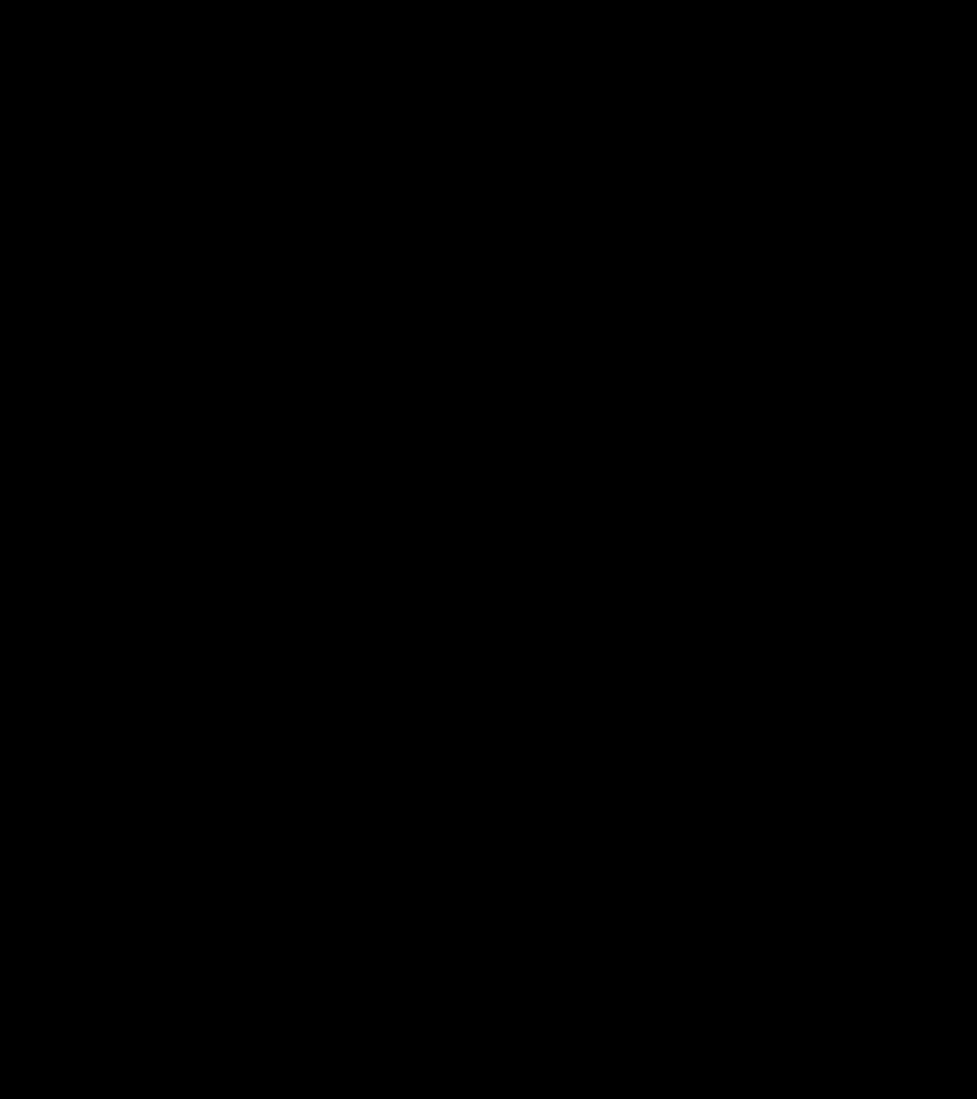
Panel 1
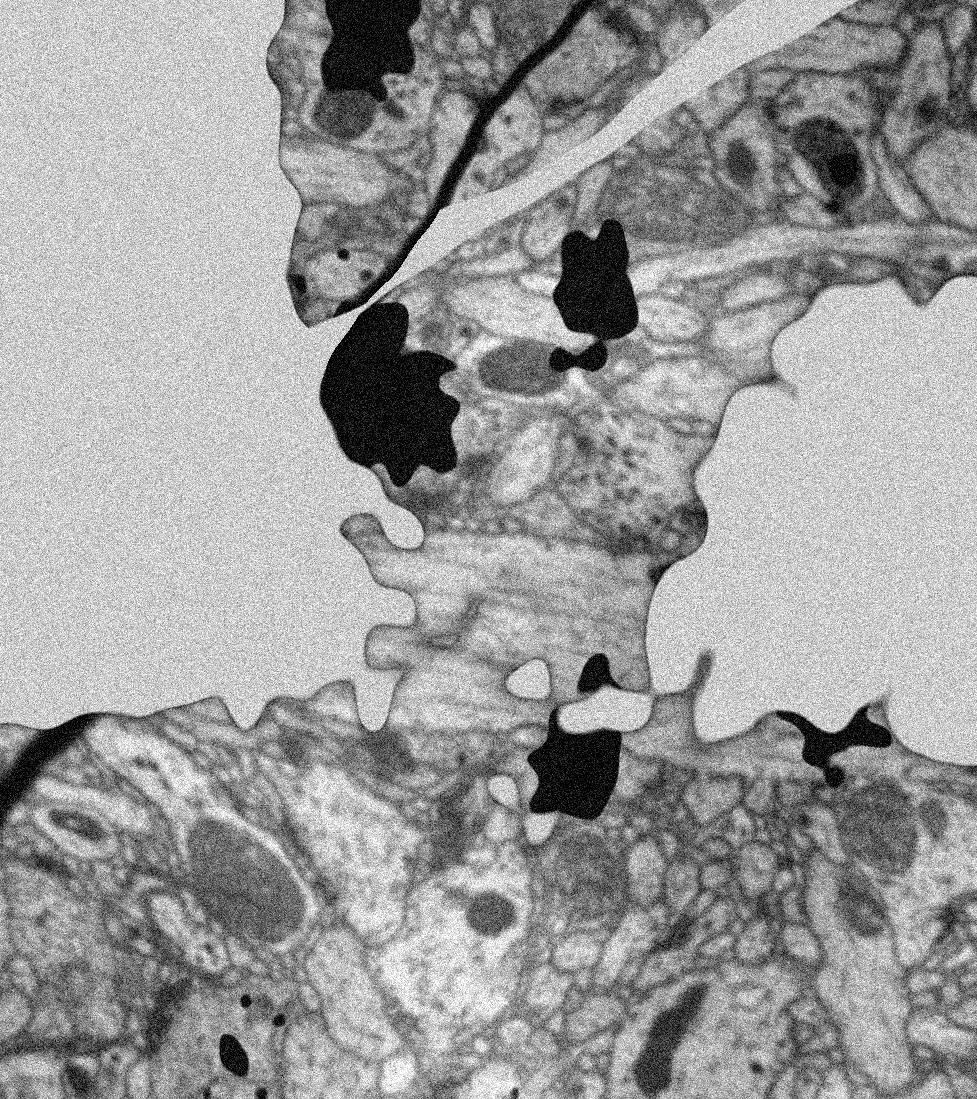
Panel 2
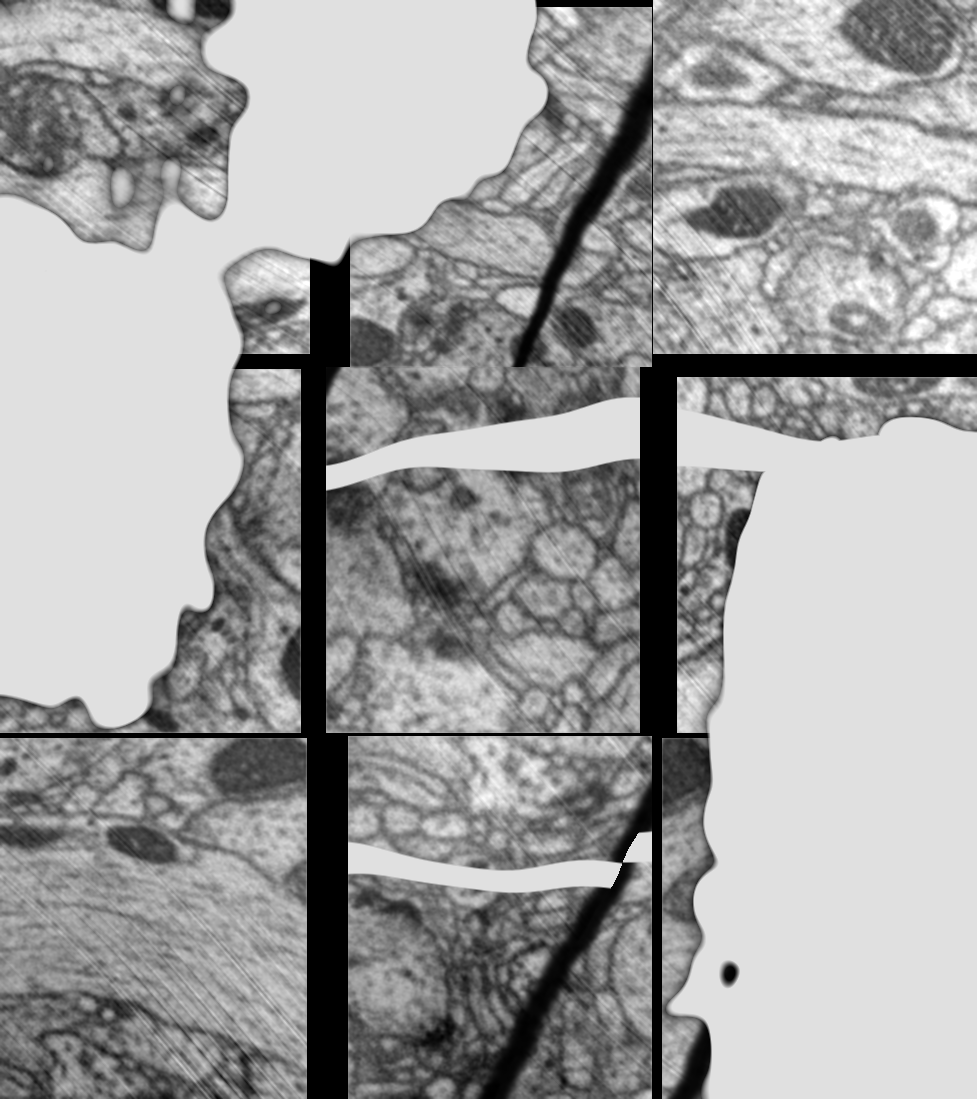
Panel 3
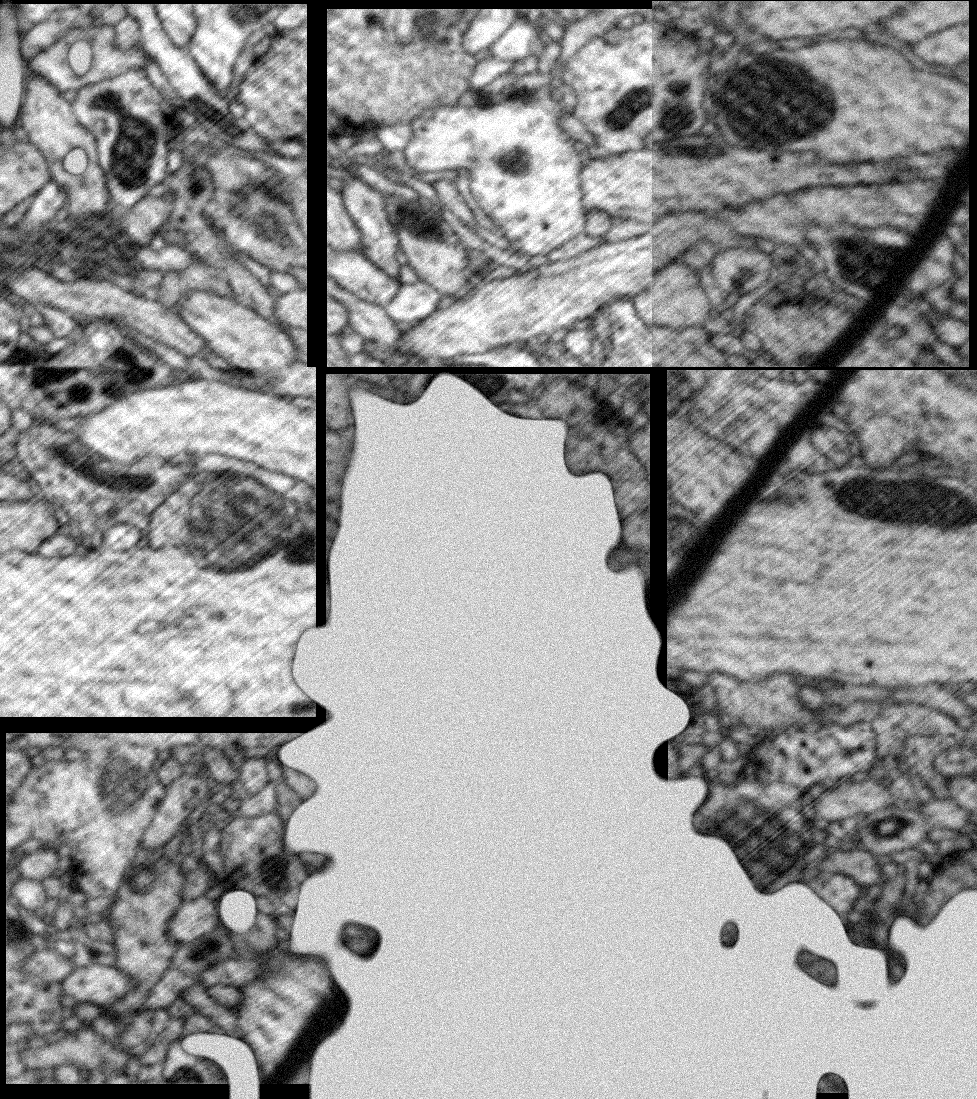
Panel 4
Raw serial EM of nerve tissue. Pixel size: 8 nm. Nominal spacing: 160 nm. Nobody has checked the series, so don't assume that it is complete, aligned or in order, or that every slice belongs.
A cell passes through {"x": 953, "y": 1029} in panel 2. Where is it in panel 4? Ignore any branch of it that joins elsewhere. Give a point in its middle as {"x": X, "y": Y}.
{"x": 96, "y": 986}

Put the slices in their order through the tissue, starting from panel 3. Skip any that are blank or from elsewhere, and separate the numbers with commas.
3, 4, 2

